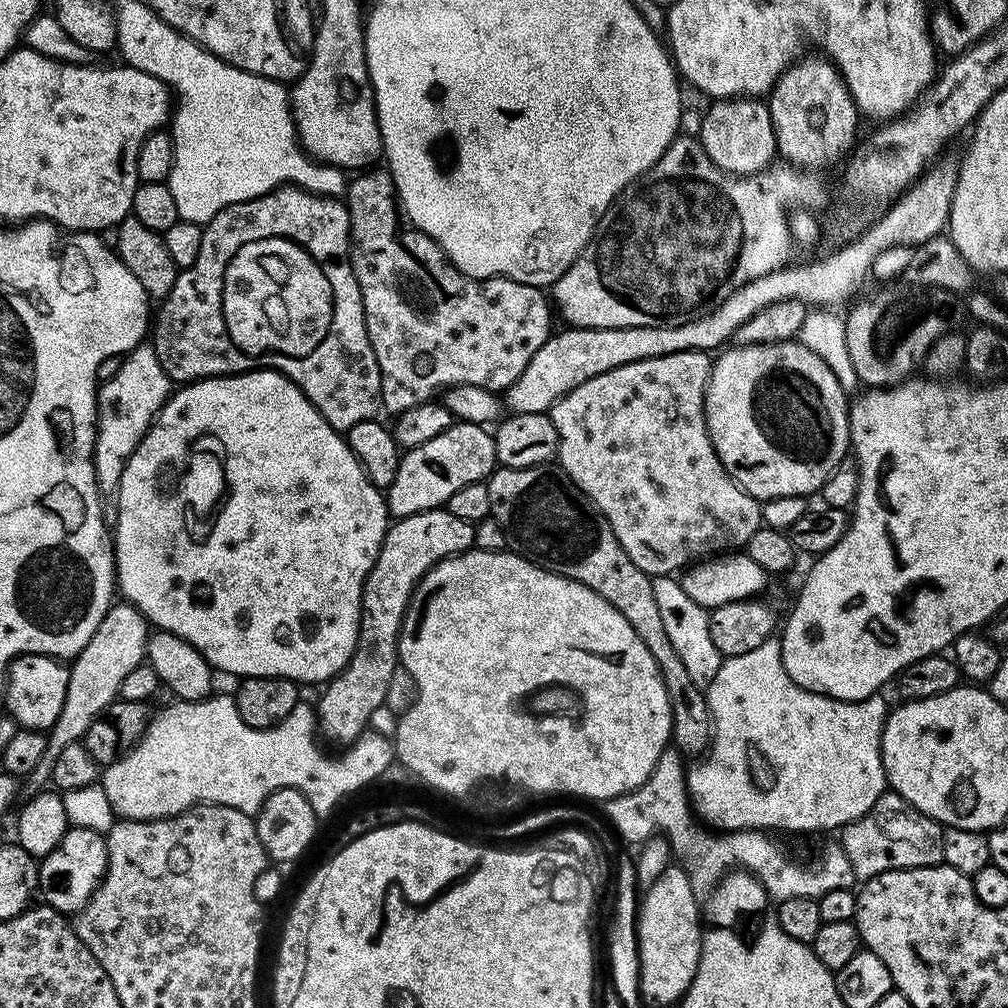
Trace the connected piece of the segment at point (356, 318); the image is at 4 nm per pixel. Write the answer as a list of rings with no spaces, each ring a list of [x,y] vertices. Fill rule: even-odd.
[[[286,184],[283,188],[275,188],[273,192],[262,194],[253,200],[246,202],[238,202],[231,204],[222,209],[218,214],[214,214],[214,218],[203,225],[204,237],[202,238],[202,250],[198,250],[198,262],[194,262],[194,266],[183,269],[177,275],[174,286],[170,290],[170,294],[163,297],[160,308],[160,313],[155,313],[154,327],[150,332],[150,346],[158,354],[158,362],[162,362],[162,370],[166,370],[166,374],[174,382],[191,382],[194,380],[204,380],[207,376],[236,376],[240,372],[254,372],[261,368],[271,368],[280,372],[284,376],[292,379],[297,386],[302,390],[302,394],[306,394],[306,398],[318,410],[318,414],[322,414],[322,418],[326,418],[326,422],[330,422],[330,426],[336,429],[337,432],[344,434],[348,429],[358,426],[358,422],[363,420],[373,419],[381,411],[380,403],[380,367],[378,366],[378,358],[374,358],[374,346],[370,346],[370,338],[366,330],[366,318],[364,317],[364,303],[362,302],[362,294],[358,286],[358,278],[352,269],[352,227],[350,226],[350,218],[348,217],[348,206],[343,199],[335,196],[319,196],[313,192],[307,192],[305,188],[298,188],[294,184]],[[272,238],[286,238],[298,242],[298,246],[302,250],[307,250],[308,254],[312,254],[316,258],[318,266],[324,266],[328,278],[330,278],[330,286],[334,290],[334,334],[324,334],[324,338],[316,344],[316,350],[306,350],[306,356],[302,354],[288,354],[288,352],[246,352],[246,350],[234,350],[236,342],[232,340],[232,332],[228,326],[228,318],[226,318],[226,288],[222,288],[220,280],[222,280],[222,270],[226,266],[226,262],[236,254],[239,248],[256,248],[258,242],[264,240],[272,240]]]

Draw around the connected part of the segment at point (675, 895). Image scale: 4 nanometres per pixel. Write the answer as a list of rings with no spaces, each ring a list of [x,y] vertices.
[[[669,866],[643,893],[636,917],[640,959],[640,995],[652,1004],[675,1005],[692,984],[700,961],[702,904],[690,888],[690,878],[679,866]]]

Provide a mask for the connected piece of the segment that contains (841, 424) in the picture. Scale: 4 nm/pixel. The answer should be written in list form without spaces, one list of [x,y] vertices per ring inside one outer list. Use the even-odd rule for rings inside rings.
[[[783,342],[775,344],[745,344],[743,346],[732,346],[724,351],[719,353],[719,355],[721,354],[720,357],[718,355],[715,357],[712,373],[708,379],[708,389],[704,395],[706,426],[708,427],[714,450],[718,454],[724,469],[732,475],[732,479],[744,491],[761,502],[777,500],[783,496],[803,496],[808,498],[811,497],[811,492],[812,495],[819,493],[826,482],[826,478],[830,478],[830,474],[834,474],[834,470],[839,467],[850,452],[852,439],[850,438],[850,418],[848,417],[850,407],[849,393],[839,385],[838,378],[831,372],[826,362],[818,354],[812,353],[810,349],[799,342],[793,342],[793,344],[783,344]]]

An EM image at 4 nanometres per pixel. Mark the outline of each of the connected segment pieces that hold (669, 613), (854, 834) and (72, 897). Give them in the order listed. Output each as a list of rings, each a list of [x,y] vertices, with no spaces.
[[[658,576],[653,579],[652,584],[654,598],[657,599],[662,624],[666,629],[666,634],[669,635],[670,644],[674,646],[675,653],[682,660],[690,680],[702,690],[707,689],[710,682],[714,680],[714,675],[718,674],[724,659],[717,647],[714,646],[714,642],[711,641],[707,609],[694,602],[675,577]]]
[[[885,792],[861,819],[844,825],[840,845],[857,881],[863,882],[894,869],[929,868],[943,863],[944,834],[943,825],[922,815],[900,795]]]
[[[75,826],[69,827],[67,834],[58,842],[50,854],[39,861],[38,892],[43,903],[65,914],[81,912],[86,902],[99,886],[100,879],[108,865],[108,842],[101,833]]]

